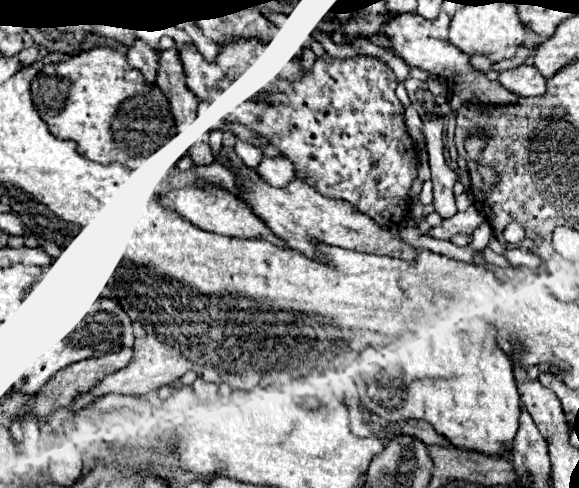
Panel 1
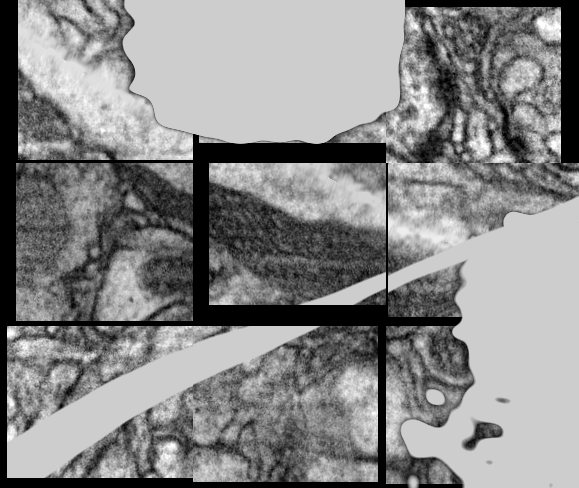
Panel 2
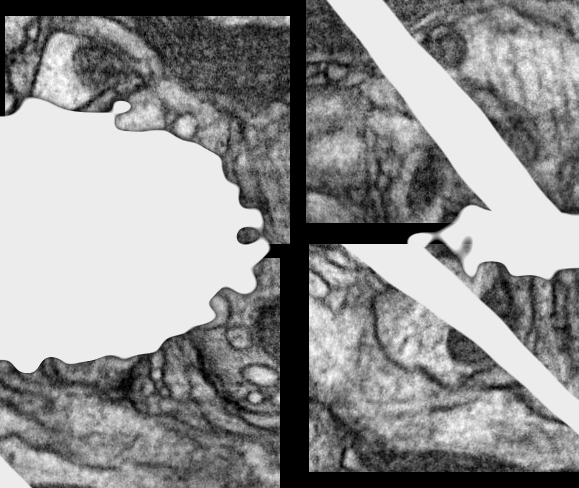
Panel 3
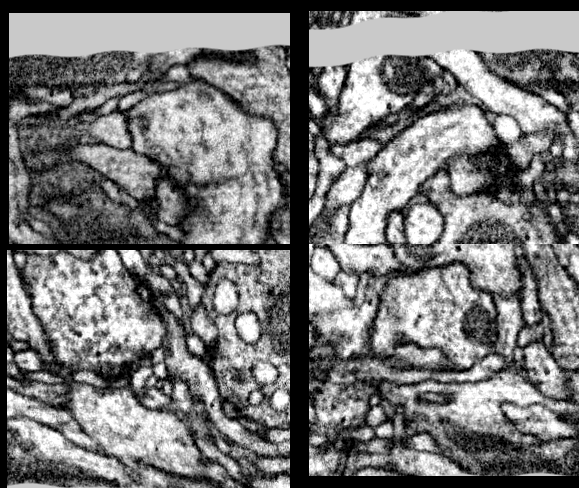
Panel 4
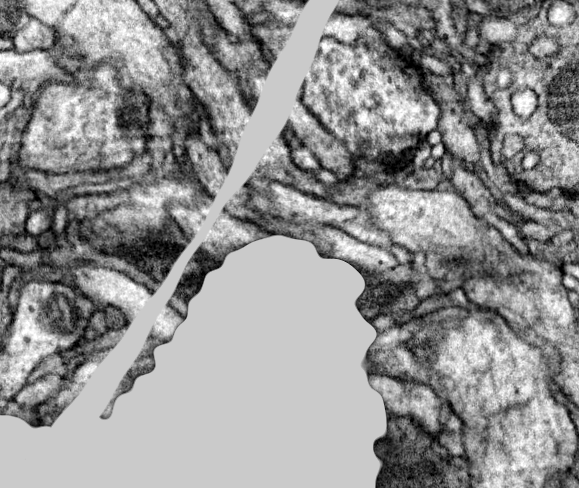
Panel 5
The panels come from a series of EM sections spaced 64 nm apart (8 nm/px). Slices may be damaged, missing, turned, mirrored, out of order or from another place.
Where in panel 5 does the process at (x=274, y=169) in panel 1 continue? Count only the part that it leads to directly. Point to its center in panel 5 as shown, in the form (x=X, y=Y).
(x=303, y=158)

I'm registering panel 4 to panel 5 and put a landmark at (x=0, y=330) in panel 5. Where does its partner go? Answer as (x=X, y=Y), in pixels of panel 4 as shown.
(x=332, y=86)

